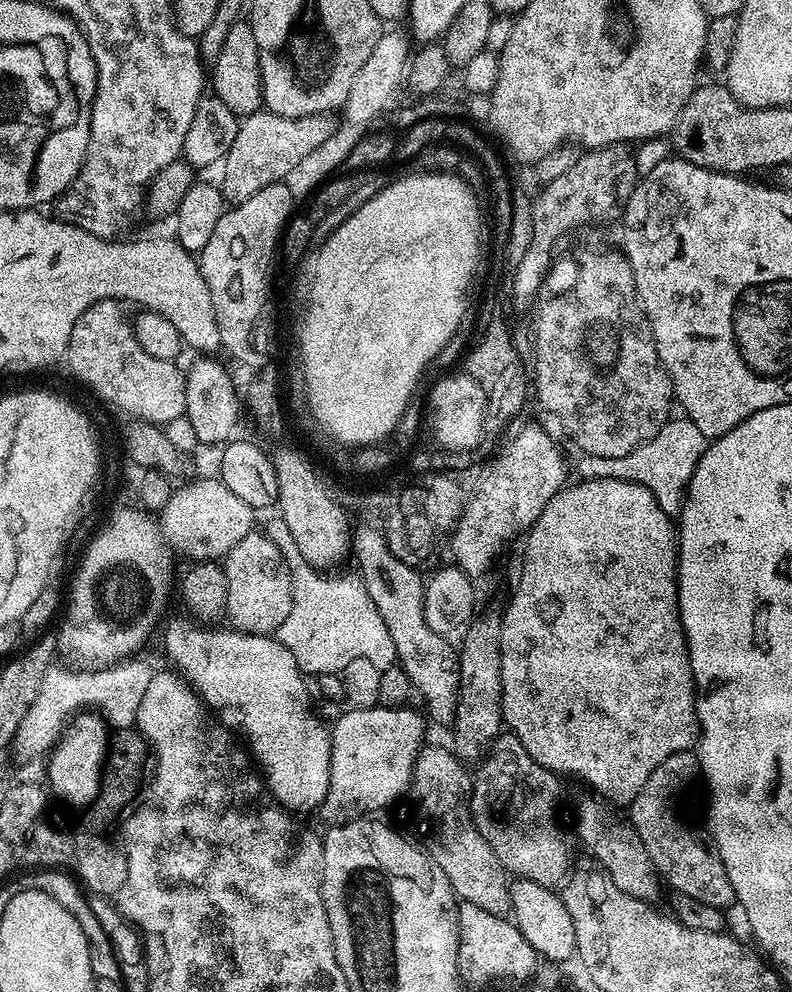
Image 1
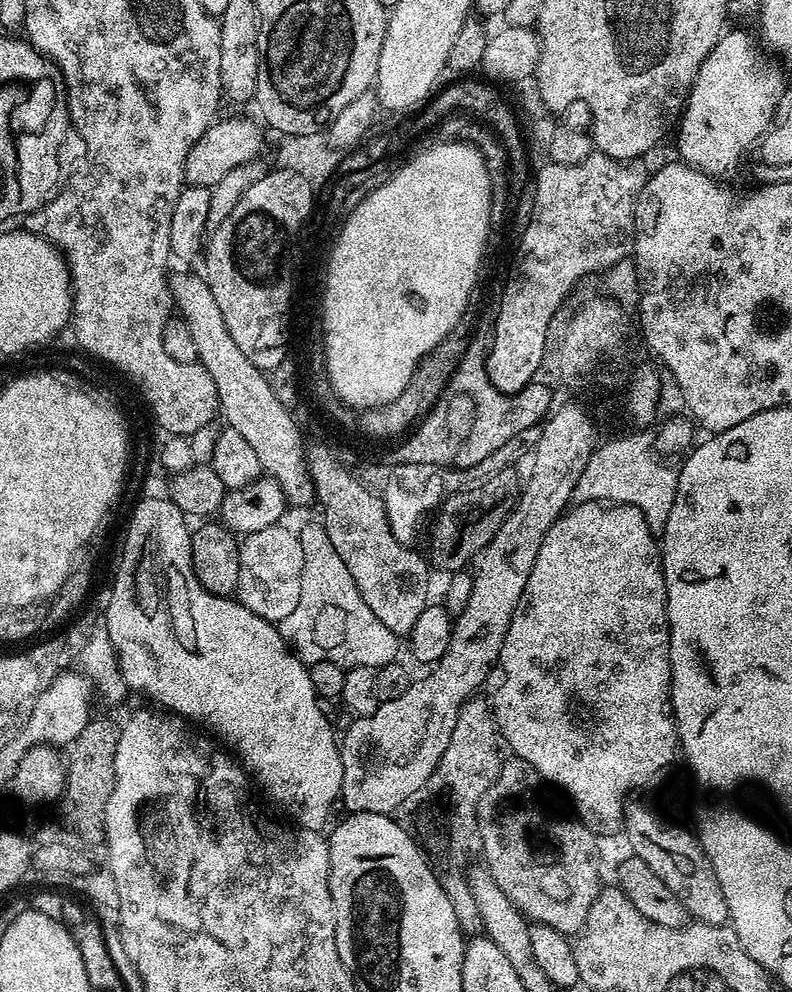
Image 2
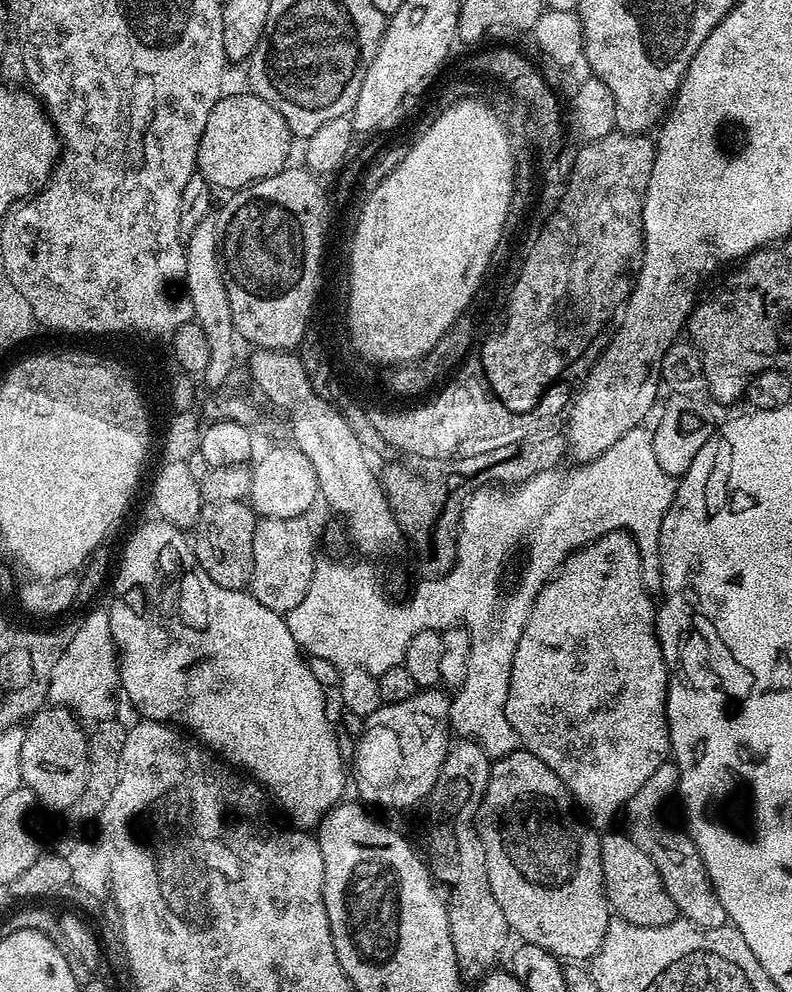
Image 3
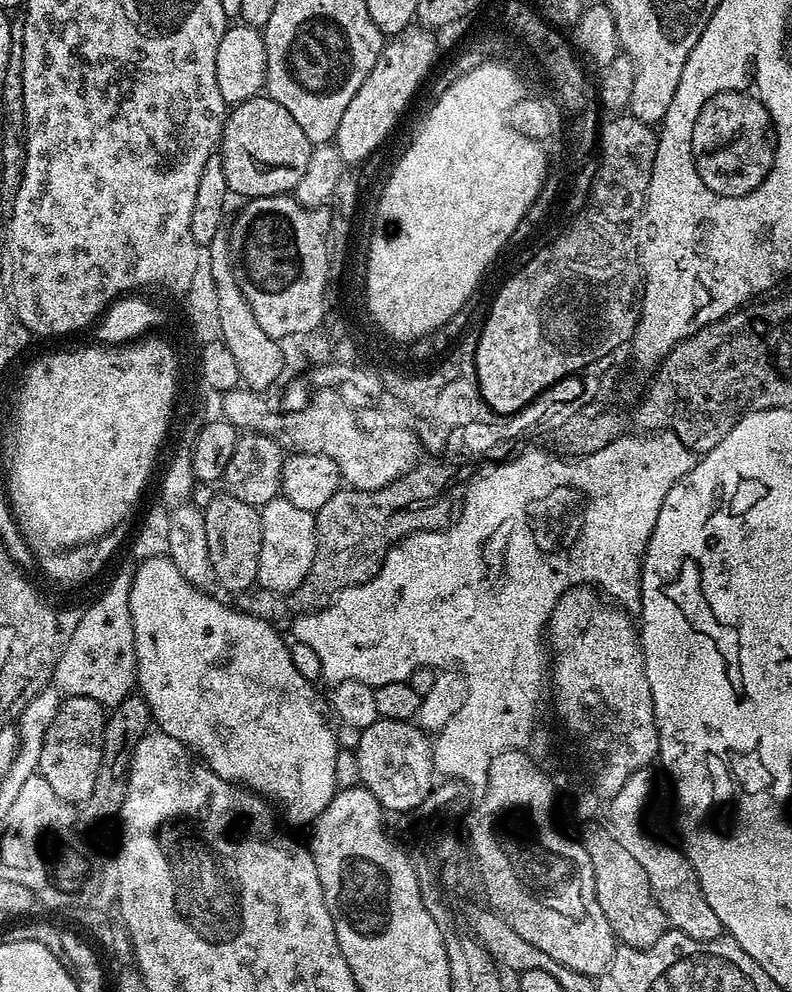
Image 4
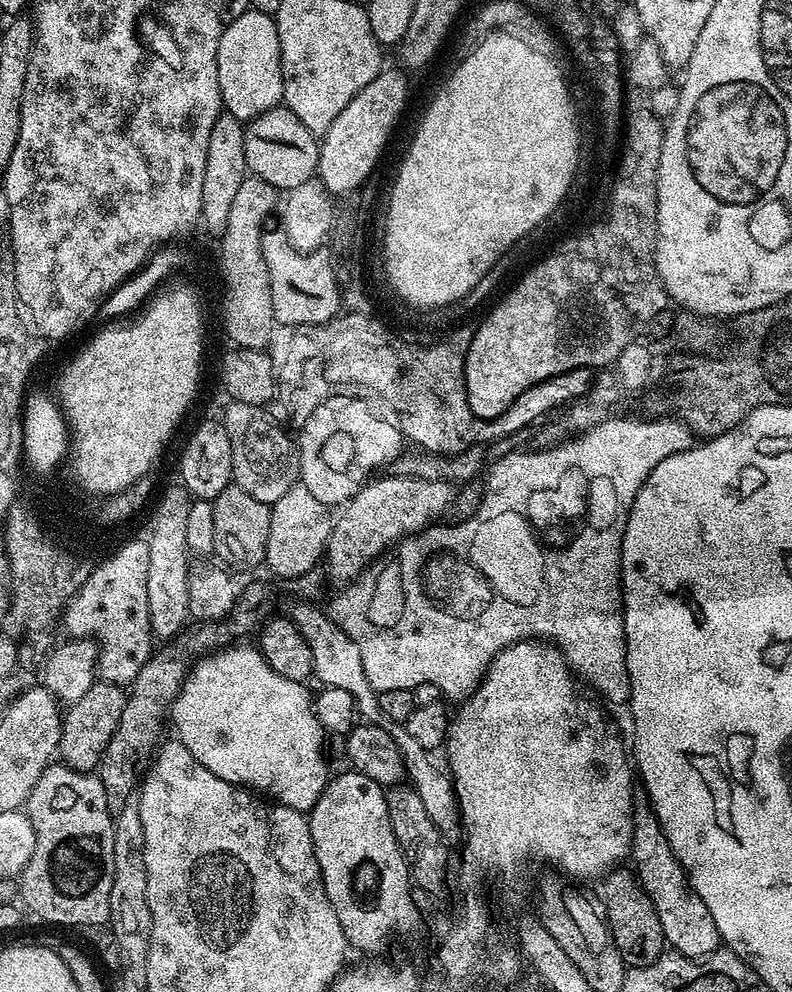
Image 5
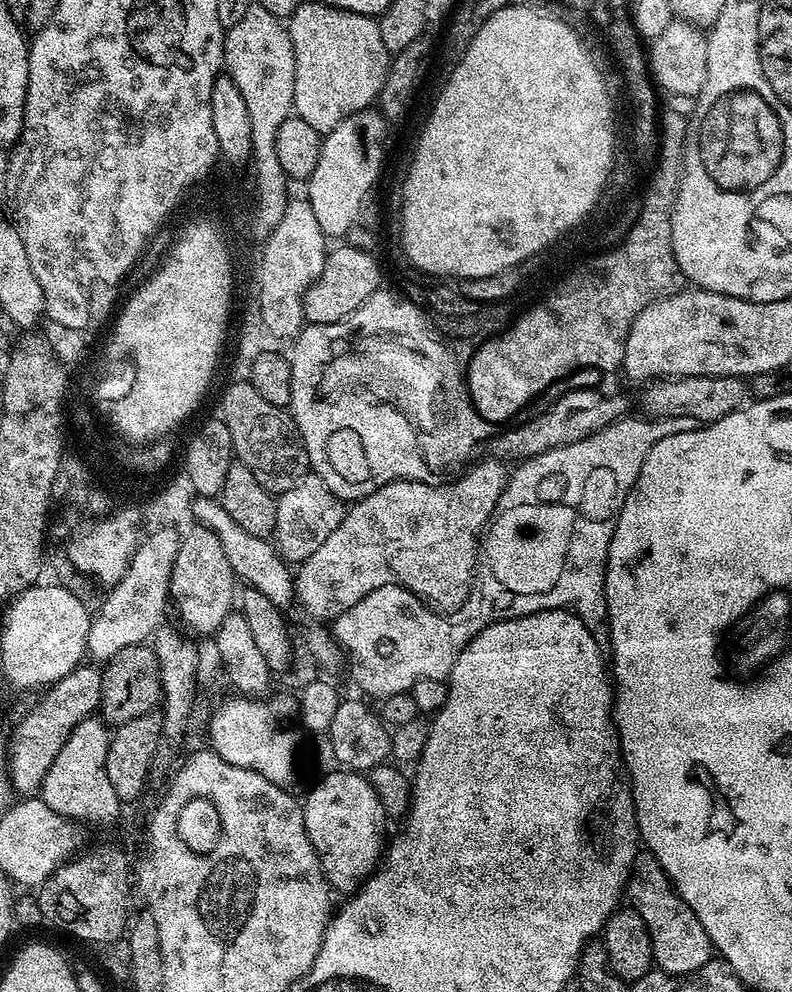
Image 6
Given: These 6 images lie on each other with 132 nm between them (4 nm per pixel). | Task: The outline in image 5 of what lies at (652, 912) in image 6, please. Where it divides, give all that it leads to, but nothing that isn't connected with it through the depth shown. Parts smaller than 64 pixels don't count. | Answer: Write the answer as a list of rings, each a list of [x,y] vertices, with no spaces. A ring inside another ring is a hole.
[[[651,807],[635,809],[630,860],[636,863],[634,875],[654,904],[664,943],[671,951],[699,960],[701,956],[708,956],[721,947],[718,926],[714,926],[714,918],[710,918],[706,902],[702,902],[702,898],[698,898],[698,894],[688,885],[688,875],[678,862],[674,850],[670,850],[670,842]]]

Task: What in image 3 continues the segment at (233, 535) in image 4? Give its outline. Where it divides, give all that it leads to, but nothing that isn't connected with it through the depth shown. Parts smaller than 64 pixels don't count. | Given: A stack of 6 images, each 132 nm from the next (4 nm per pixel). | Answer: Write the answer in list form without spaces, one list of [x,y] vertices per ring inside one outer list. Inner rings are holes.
[[[239,500],[238,502],[204,502],[201,513],[198,514],[194,531],[190,536],[192,553],[198,558],[202,570],[210,574],[218,586],[226,586],[226,590],[244,590],[251,585],[254,570],[254,530],[258,517],[252,510],[251,504]]]

